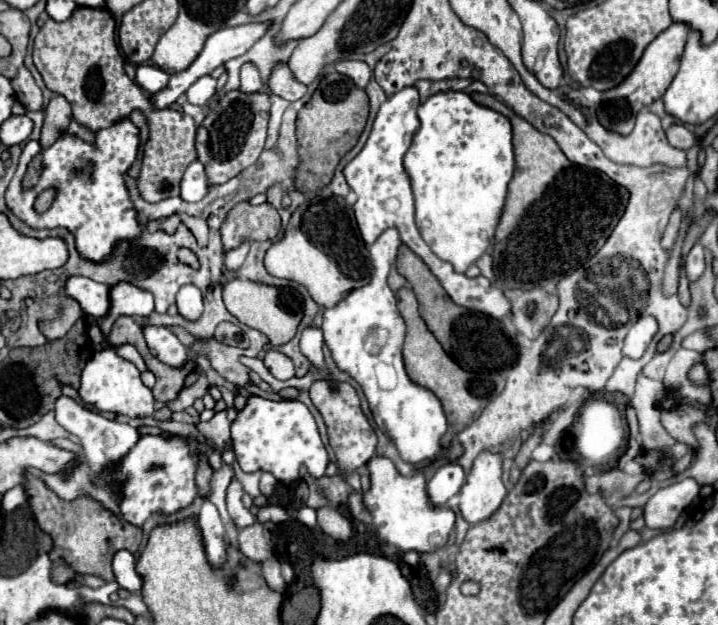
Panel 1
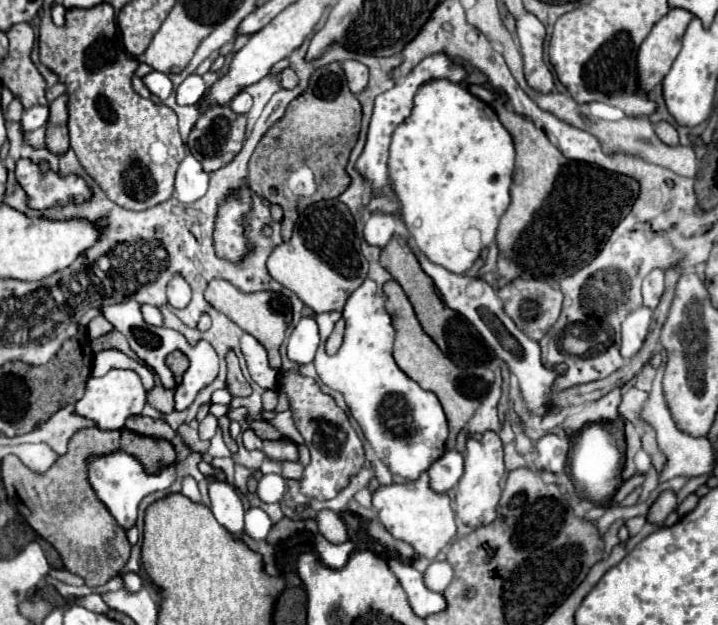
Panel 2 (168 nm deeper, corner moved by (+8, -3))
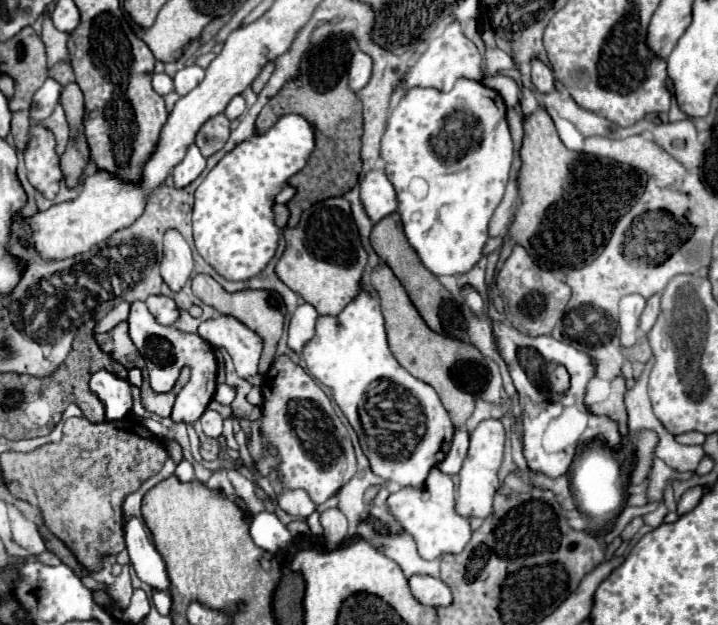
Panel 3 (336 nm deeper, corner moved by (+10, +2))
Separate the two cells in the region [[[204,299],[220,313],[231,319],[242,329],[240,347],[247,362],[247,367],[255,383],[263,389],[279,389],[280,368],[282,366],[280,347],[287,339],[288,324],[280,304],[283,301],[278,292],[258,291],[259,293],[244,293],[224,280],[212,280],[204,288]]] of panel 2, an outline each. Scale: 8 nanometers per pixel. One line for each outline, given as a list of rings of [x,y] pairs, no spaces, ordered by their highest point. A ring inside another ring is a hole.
[[[212,280],[207,288],[204,288],[204,299],[220,313],[231,319],[242,329],[255,337],[267,352],[268,363],[272,369],[280,370],[282,366],[280,347],[287,339],[288,324],[284,313],[281,313],[280,304],[283,301],[278,292],[258,291],[259,293],[244,293],[224,280]]]
[[[242,332],[240,347],[252,380],[265,390],[278,390],[281,373],[280,370],[269,366],[267,352],[263,345],[249,333]]]

